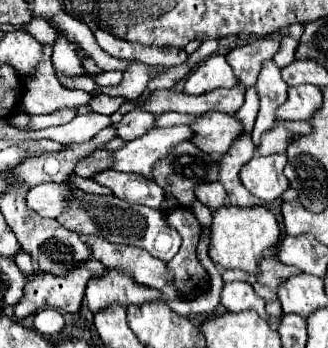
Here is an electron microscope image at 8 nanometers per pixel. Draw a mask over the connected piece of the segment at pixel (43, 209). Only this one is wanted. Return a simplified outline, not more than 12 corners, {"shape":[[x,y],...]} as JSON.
{"shape":[[65,183],[35,185],[27,205],[43,217],[67,211],[73,199]]}

